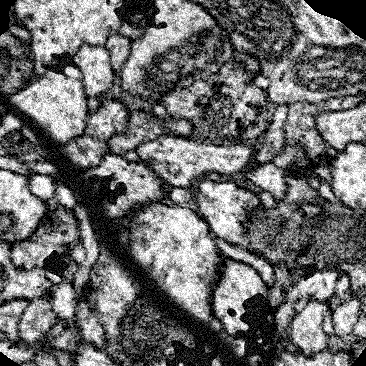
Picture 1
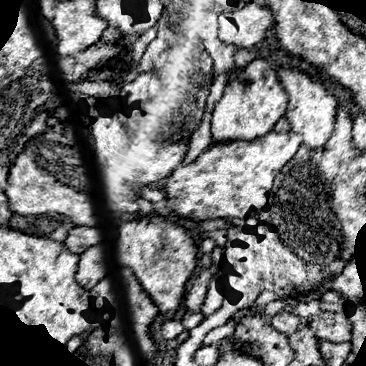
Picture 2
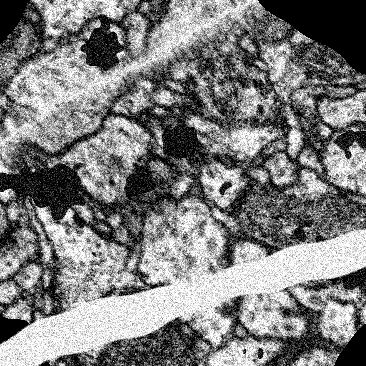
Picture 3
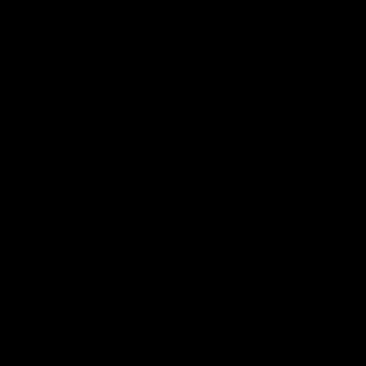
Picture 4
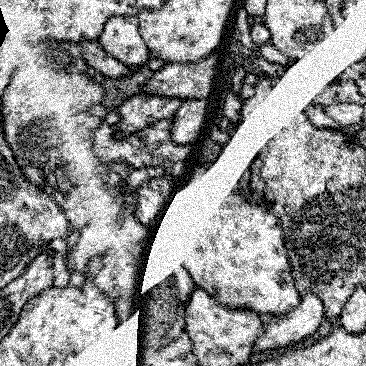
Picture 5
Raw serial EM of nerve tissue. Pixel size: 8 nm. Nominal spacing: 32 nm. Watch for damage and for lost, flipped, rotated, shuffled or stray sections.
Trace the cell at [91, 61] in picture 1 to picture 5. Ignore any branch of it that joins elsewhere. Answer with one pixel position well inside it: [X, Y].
[120, 41]

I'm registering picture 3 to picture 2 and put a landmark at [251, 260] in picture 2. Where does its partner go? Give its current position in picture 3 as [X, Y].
[92, 260]

